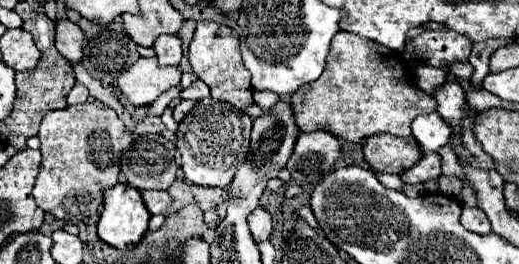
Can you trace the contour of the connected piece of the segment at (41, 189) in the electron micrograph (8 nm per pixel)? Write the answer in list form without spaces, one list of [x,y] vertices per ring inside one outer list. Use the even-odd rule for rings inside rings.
[[[100,101],[48,113],[38,131],[42,141],[40,175],[34,185],[34,199],[38,207],[52,213],[56,219],[74,225],[98,215],[104,203],[104,189],[118,183],[122,133],[122,119]]]

